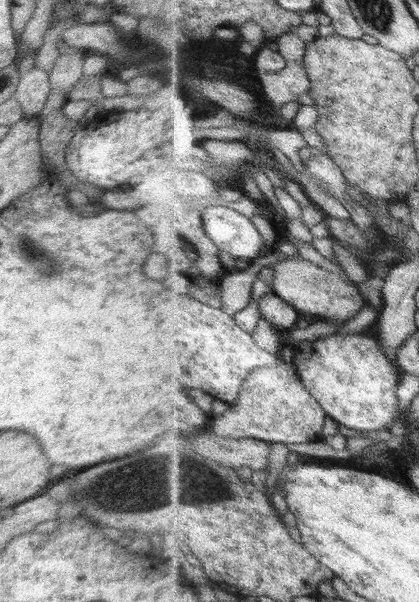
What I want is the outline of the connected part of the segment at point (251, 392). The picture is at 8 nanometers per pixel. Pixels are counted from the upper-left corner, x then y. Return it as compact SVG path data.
M262 367L262 371L254 371L248 383L242 385L240 399L230 404L230 408L215 420L211 425L213 431L224 437L234 439L254 438L272 443L312 443L322 441L325 437L322 434L328 415L320 401L316 401L314 395L308 391L306 385L302 385L300 379L290 375L284 367Z

